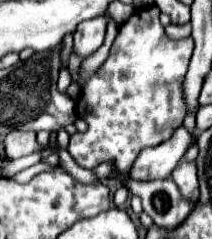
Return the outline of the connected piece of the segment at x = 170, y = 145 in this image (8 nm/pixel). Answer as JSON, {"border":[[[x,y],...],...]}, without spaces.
{"border":[[[183,126],[177,128],[173,136],[163,144],[141,150],[133,168],[129,170],[129,178],[139,182],[169,178],[175,166],[181,162],[185,150],[193,144],[193,140],[195,138]]]}

